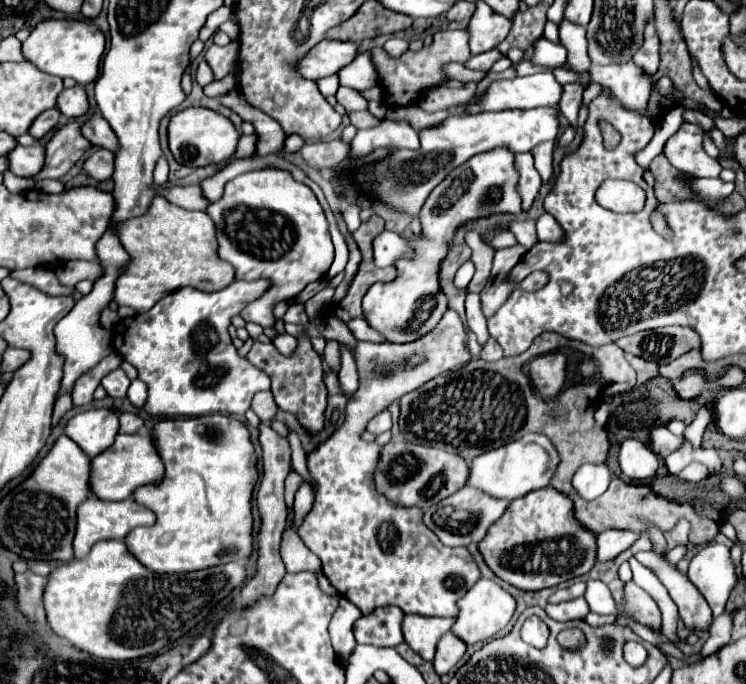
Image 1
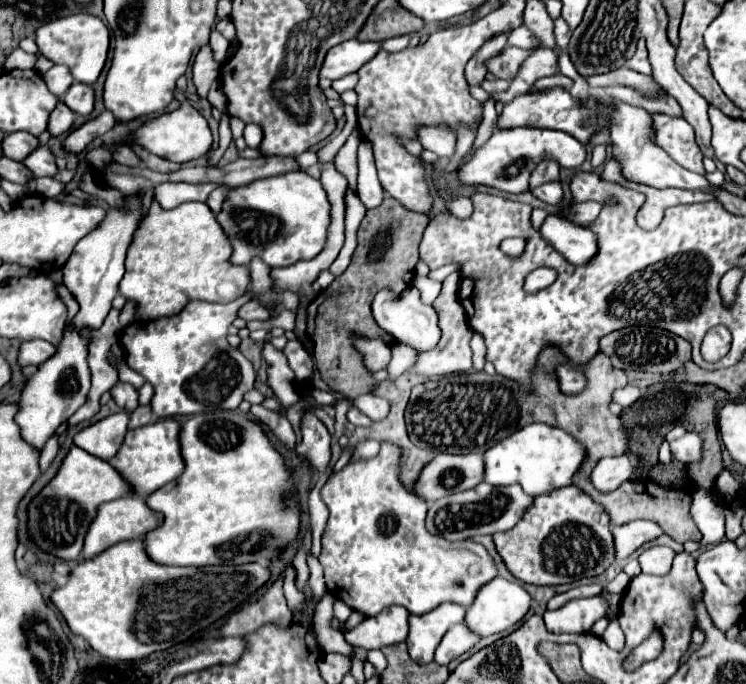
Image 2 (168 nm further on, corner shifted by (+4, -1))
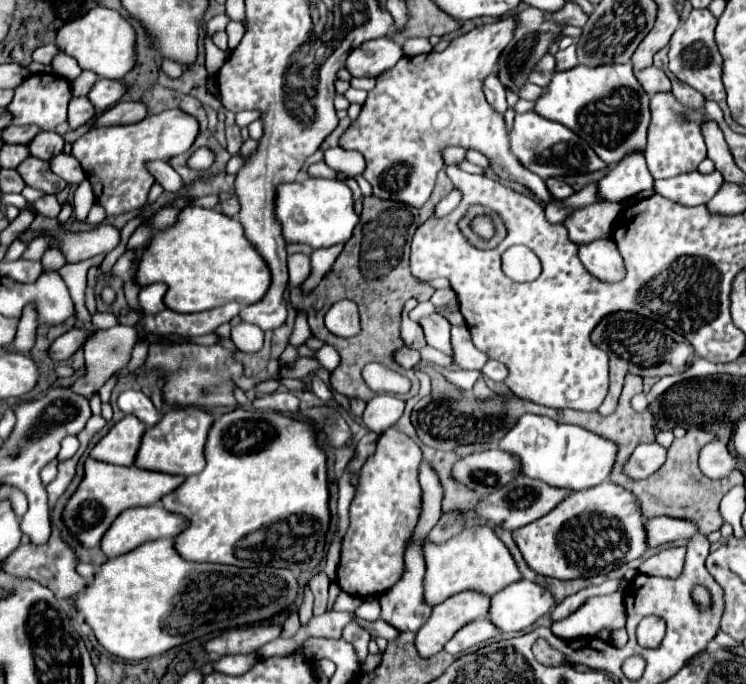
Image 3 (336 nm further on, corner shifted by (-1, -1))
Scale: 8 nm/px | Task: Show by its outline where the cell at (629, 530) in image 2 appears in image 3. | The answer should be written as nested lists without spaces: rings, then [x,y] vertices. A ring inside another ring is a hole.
[[[656,516],[650,518],[646,524],[648,532],[648,546],[656,548],[674,540],[690,538],[698,532],[698,526],[690,520],[680,520],[680,518],[670,518],[670,516]]]

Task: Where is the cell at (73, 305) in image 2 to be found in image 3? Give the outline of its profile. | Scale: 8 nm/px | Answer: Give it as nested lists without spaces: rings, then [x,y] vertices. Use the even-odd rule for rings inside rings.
[[[116,324],[109,330],[99,330],[93,333],[92,340],[88,340],[88,344],[84,346],[84,358],[86,358],[86,370],[82,376],[78,376],[74,380],[74,384],[70,386],[72,392],[84,396],[86,400],[92,400],[92,396],[104,386],[104,382],[118,370],[126,368],[126,364],[130,362],[130,354],[132,348],[136,344],[136,330],[132,326],[122,326]]]

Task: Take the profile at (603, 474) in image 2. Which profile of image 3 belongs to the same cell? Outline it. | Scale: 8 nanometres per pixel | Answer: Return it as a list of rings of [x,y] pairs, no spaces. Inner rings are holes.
[[[652,442],[652,444],[640,444],[630,460],[626,462],[626,474],[632,478],[648,478],[656,470],[660,470],[666,462],[666,448]]]

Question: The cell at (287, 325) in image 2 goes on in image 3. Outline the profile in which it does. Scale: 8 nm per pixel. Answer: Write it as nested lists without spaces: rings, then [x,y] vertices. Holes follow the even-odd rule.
[[[336,244],[336,246],[330,246],[326,250],[322,248],[322,250],[312,252],[312,274],[302,284],[304,292],[310,292],[314,286],[318,286],[318,282],[324,278],[324,274],[332,268],[332,264],[338,258],[338,254],[342,252],[342,248],[344,248],[344,244]]]

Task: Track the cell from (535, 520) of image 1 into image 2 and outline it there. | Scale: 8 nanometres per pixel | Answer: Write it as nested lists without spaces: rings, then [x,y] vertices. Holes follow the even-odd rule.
[[[565,486],[551,490],[547,494],[535,496],[533,504],[525,510],[523,518],[507,532],[493,534],[495,550],[503,558],[507,570],[521,582],[535,586],[555,586],[581,580],[585,576],[599,576],[615,556],[613,536],[609,526],[609,516],[603,512],[603,506],[595,504],[587,494],[575,486]]]

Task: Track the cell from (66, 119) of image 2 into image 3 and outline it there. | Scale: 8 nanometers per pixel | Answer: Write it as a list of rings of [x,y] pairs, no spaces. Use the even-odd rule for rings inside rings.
[[[72,98],[68,106],[68,124],[70,128],[78,128],[96,116],[96,108],[88,98]]]

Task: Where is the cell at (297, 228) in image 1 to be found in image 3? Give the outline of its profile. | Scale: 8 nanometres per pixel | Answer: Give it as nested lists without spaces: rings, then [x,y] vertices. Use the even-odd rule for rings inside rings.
[[[306,178],[300,182],[282,184],[276,194],[276,218],[284,228],[286,242],[304,242],[314,250],[348,242],[354,226],[358,224],[352,190],[340,180],[328,178]]]

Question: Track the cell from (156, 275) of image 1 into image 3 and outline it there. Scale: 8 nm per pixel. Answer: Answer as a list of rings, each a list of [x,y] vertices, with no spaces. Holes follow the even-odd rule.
[[[188,206],[180,212],[172,228],[160,230],[142,252],[136,272],[140,286],[164,282],[168,292],[164,302],[174,312],[204,312],[228,302],[250,306],[260,302],[270,288],[270,268],[260,252],[244,236],[238,220],[210,208]]]

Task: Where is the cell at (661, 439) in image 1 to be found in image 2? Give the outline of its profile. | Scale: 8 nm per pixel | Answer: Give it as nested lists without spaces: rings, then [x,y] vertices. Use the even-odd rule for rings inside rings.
[[[685,432],[685,436],[669,442],[671,454],[675,460],[689,464],[701,458],[701,438],[695,432]]]

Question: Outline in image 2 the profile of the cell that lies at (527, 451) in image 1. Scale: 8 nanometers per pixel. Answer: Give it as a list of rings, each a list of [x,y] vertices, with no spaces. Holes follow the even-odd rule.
[[[529,424],[509,438],[501,440],[483,454],[485,476],[483,480],[493,486],[519,484],[529,496],[539,496],[561,486],[571,484],[571,476],[583,464],[585,448],[573,436],[547,424]]]

